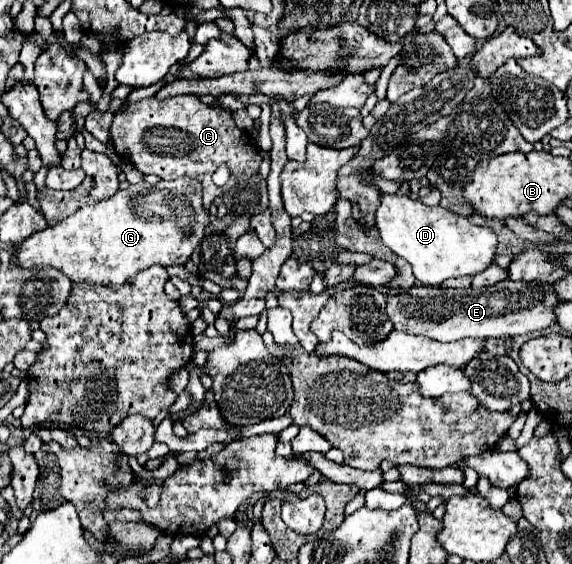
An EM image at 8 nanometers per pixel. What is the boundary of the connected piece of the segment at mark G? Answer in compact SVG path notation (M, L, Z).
M191 178L191 190L179 190L175 186L173 190L143 190L141 186L129 186L127 190L119 190L107 200L99 200L91 206L81 206L75 214L67 216L61 224L49 226L41 232L31 234L31 238L17 244L17 260L23 268L33 268L39 264L53 266L67 274L73 282L99 282L99 284L113 284L121 286L137 274L143 268L149 268L151 264L163 264L163 266L185 266L191 258L195 246L201 242L205 228L209 226L209 212L203 208L201 194L203 190L197 188L199 182Z

